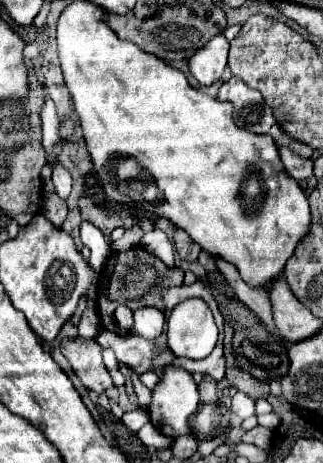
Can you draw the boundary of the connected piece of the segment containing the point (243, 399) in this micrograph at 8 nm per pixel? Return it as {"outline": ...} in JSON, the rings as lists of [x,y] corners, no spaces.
{"outline":[[[235,392],[235,396],[231,398],[231,410],[233,410],[233,414],[237,414],[239,418],[245,420],[247,416],[253,416],[255,400],[243,392]]]}

